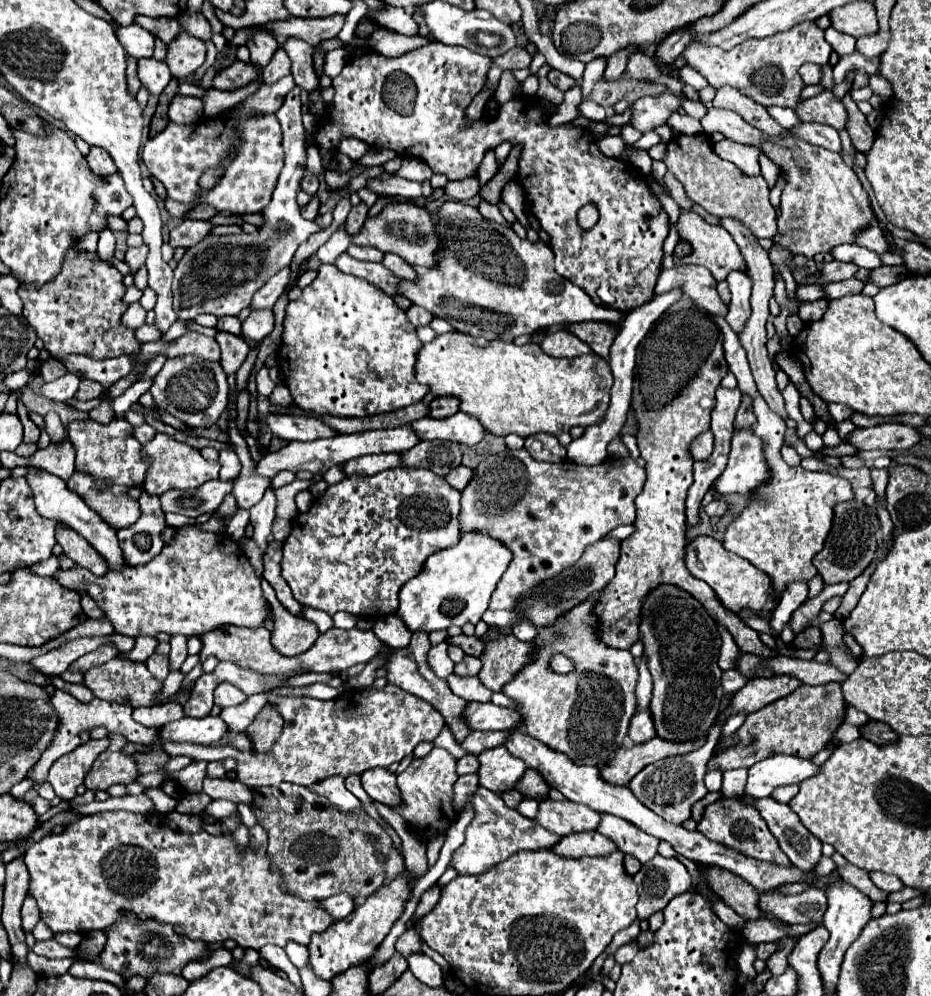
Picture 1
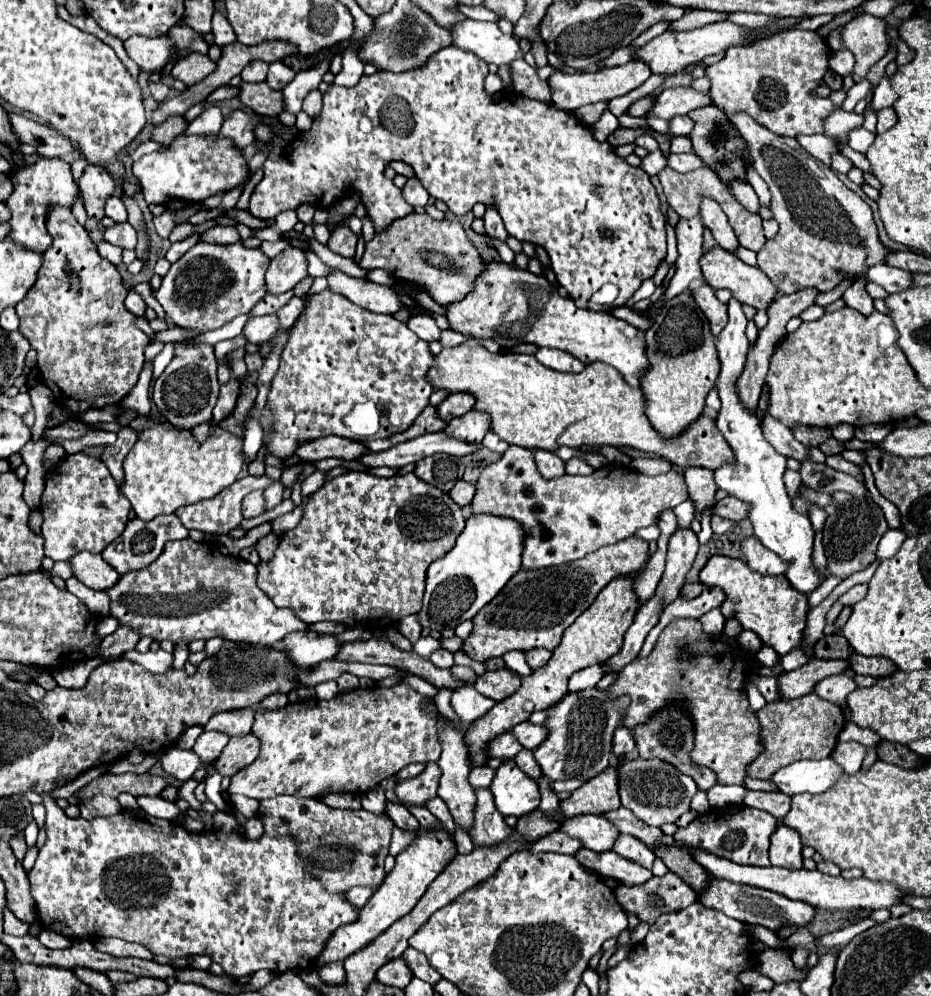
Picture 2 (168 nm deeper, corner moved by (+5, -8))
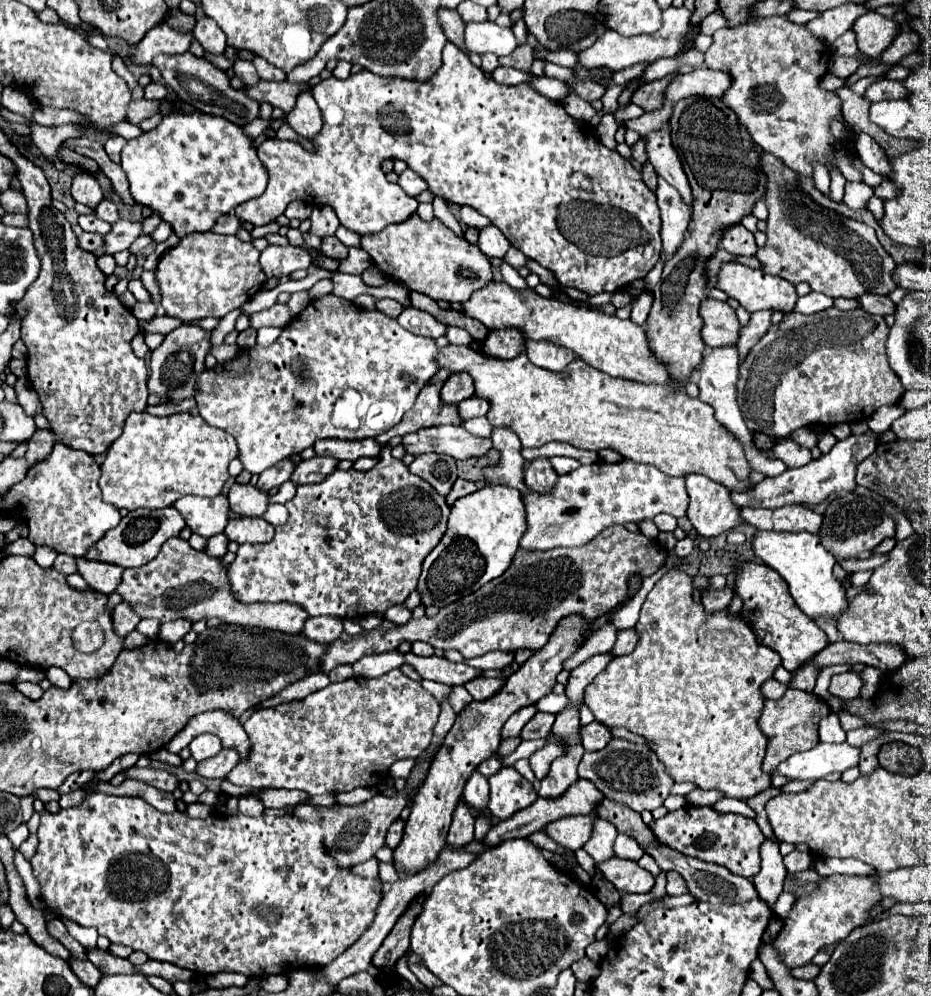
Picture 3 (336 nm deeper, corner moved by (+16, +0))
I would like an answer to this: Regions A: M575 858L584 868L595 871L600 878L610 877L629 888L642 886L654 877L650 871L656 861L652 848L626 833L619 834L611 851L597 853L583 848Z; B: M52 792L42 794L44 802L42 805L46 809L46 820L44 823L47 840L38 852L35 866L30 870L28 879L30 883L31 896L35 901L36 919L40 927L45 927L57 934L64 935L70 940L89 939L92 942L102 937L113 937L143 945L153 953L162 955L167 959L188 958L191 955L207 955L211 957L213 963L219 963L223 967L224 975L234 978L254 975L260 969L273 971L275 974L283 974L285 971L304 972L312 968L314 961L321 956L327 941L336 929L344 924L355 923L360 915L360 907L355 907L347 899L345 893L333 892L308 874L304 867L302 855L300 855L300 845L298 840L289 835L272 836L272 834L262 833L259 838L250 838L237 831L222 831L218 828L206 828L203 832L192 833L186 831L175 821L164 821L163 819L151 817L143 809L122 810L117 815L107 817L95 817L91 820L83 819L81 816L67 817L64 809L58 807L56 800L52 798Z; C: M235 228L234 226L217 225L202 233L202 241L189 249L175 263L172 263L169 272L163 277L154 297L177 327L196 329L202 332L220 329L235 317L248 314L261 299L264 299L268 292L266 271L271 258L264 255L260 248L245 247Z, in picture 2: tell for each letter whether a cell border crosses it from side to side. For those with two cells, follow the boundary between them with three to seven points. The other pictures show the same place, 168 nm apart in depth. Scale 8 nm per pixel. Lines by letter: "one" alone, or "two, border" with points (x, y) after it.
A: two, border (613, 850), (632, 862), (636, 862), (649, 869)
B: one
C: two, border (240, 240), (227, 244), (202, 241)

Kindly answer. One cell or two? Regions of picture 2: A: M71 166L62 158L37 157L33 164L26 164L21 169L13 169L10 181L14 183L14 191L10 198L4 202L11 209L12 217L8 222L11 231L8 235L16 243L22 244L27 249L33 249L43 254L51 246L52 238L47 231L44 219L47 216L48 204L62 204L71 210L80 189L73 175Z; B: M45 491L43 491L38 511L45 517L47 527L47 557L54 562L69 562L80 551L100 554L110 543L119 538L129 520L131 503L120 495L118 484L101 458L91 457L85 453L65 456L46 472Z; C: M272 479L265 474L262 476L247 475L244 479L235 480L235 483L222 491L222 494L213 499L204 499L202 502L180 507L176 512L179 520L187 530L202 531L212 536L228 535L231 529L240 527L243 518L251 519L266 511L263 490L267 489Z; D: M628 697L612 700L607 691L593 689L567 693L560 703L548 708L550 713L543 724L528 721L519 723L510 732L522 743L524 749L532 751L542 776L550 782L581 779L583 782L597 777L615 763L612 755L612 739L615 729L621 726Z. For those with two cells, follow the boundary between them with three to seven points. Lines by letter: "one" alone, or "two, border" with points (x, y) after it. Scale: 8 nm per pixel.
A: one
B: one
C: two, border (262, 490), (251, 490), (242, 499), (241, 514), (243, 517)
D: two, border (543, 724), (547, 729), (546, 736), (532, 751)

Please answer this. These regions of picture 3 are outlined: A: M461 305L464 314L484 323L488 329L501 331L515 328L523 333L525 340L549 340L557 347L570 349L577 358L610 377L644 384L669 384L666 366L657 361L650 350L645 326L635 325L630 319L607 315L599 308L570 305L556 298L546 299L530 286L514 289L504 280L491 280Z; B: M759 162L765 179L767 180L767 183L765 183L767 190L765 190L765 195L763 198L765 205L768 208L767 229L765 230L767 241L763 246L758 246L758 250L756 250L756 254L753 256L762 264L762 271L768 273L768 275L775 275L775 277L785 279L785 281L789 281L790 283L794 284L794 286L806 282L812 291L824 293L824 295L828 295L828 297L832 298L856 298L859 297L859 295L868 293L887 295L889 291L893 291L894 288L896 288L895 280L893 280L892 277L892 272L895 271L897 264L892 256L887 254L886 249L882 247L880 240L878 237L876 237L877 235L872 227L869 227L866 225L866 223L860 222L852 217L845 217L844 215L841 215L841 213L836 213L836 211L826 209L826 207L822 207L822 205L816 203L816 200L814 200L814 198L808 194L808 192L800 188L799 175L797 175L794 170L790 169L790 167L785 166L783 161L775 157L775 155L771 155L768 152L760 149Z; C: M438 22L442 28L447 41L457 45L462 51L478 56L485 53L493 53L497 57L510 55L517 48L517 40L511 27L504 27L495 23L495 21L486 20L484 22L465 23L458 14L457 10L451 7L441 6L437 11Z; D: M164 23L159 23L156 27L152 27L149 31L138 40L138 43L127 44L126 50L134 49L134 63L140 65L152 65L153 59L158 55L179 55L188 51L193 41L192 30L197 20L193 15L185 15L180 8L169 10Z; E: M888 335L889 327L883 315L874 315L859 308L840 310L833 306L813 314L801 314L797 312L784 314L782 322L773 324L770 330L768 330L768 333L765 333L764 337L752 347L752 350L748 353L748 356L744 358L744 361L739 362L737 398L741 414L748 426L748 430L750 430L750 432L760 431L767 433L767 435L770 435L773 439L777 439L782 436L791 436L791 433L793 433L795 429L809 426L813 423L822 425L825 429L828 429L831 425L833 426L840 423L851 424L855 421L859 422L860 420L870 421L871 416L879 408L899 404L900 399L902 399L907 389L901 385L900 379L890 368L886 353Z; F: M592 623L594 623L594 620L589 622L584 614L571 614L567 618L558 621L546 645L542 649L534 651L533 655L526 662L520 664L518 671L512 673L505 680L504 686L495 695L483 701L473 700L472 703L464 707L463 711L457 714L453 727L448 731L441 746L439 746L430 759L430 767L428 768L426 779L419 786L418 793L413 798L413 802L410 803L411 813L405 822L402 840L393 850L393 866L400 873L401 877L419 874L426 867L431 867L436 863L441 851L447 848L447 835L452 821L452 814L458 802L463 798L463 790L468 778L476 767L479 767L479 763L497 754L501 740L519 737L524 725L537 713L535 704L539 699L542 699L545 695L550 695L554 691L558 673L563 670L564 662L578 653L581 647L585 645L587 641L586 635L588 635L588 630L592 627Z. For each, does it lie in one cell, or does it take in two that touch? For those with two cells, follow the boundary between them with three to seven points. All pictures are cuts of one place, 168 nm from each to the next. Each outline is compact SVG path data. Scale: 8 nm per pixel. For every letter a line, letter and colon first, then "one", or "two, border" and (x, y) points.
A: one
B: one
C: two, border (466, 23), (463, 29), (463, 44), (467, 51)
D: two, border (164, 22), (175, 30), (191, 34)
E: one
F: two, border (534, 705), (528, 704), (520, 707), (503, 723), (500, 728), (501, 739)

